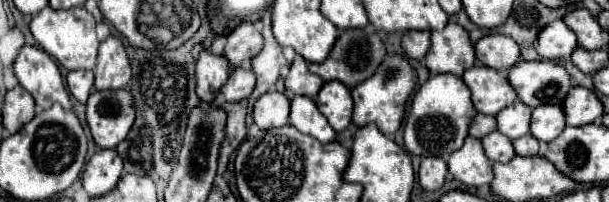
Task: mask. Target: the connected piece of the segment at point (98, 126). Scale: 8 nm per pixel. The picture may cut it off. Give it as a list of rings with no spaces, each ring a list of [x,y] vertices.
[[[128,88],[94,90],[86,102],[86,122],[100,148],[116,148],[134,124],[134,96]]]

